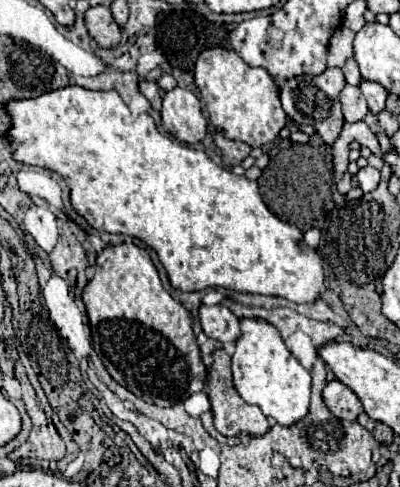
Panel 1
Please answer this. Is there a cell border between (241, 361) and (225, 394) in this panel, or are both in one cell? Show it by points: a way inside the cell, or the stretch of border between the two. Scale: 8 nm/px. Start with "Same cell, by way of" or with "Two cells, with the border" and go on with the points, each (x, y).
Two cells, with the border (230, 352), (233, 387), (246, 404), (260, 408), (271, 421)

